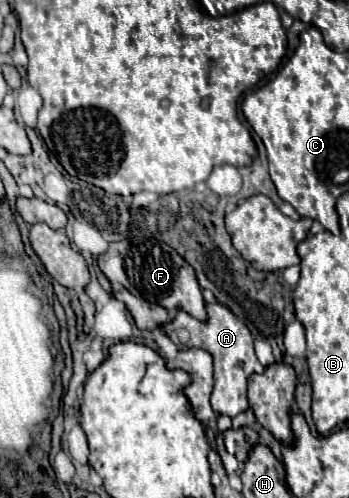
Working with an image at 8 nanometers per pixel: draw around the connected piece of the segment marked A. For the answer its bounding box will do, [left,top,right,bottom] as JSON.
[159,301,263,417]

